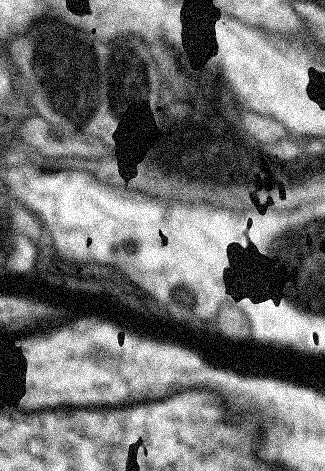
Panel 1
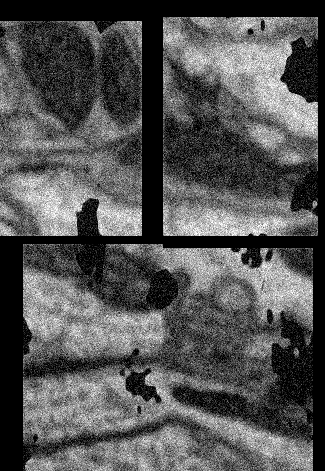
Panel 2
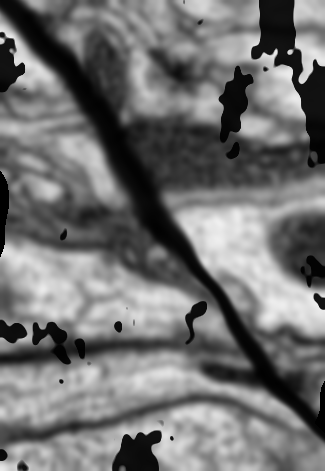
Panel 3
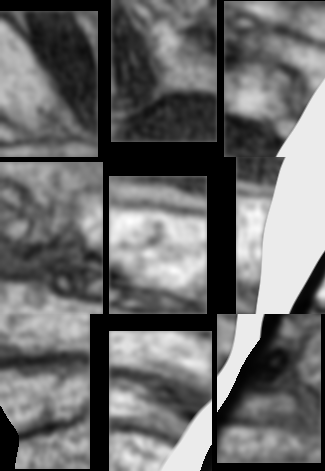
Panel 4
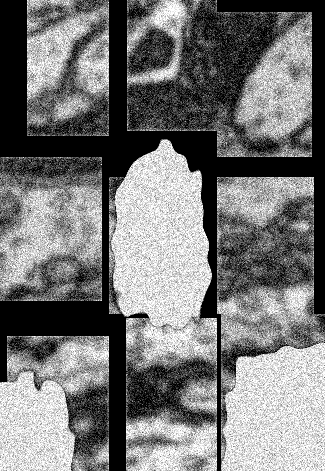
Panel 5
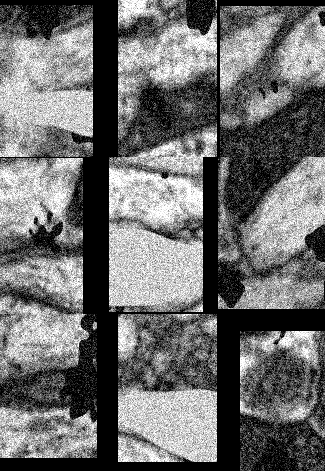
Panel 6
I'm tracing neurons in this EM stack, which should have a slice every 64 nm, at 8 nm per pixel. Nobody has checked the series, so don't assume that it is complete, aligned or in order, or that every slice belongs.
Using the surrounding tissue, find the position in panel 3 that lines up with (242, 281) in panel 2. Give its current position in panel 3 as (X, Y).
(237, 279)

